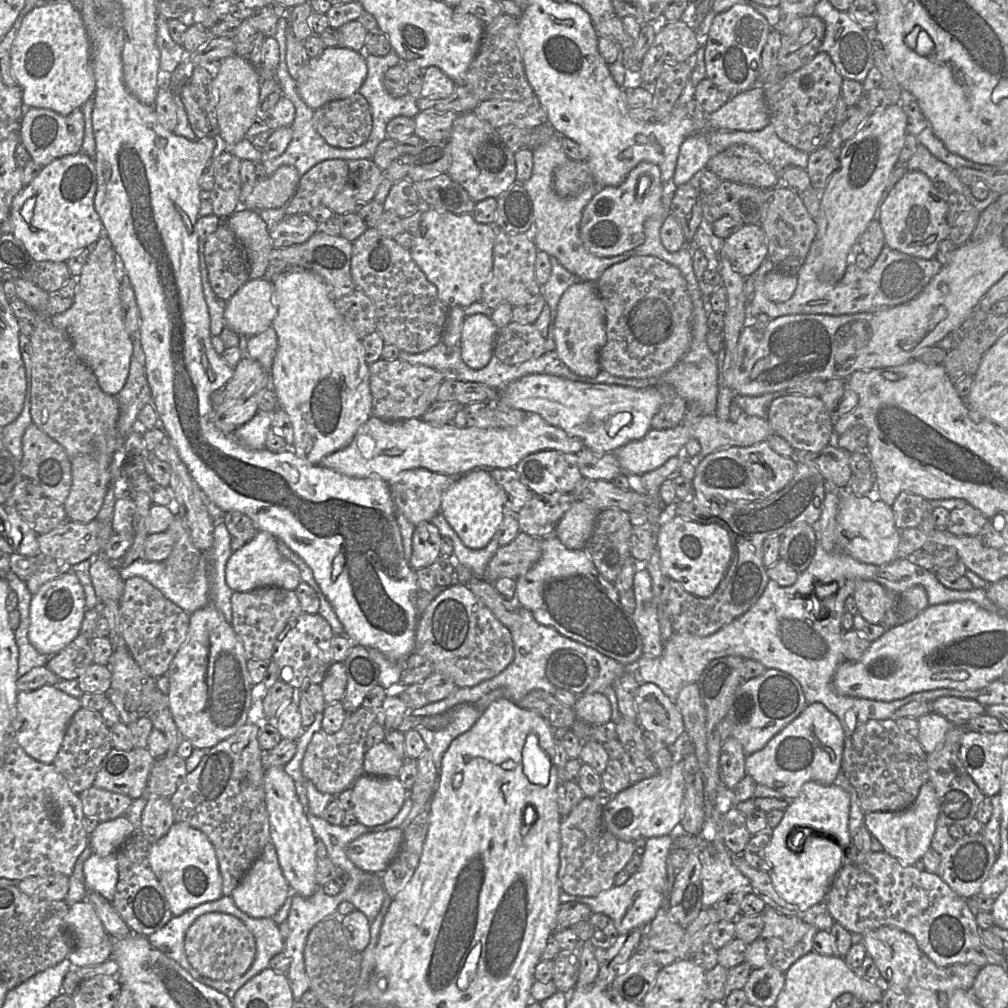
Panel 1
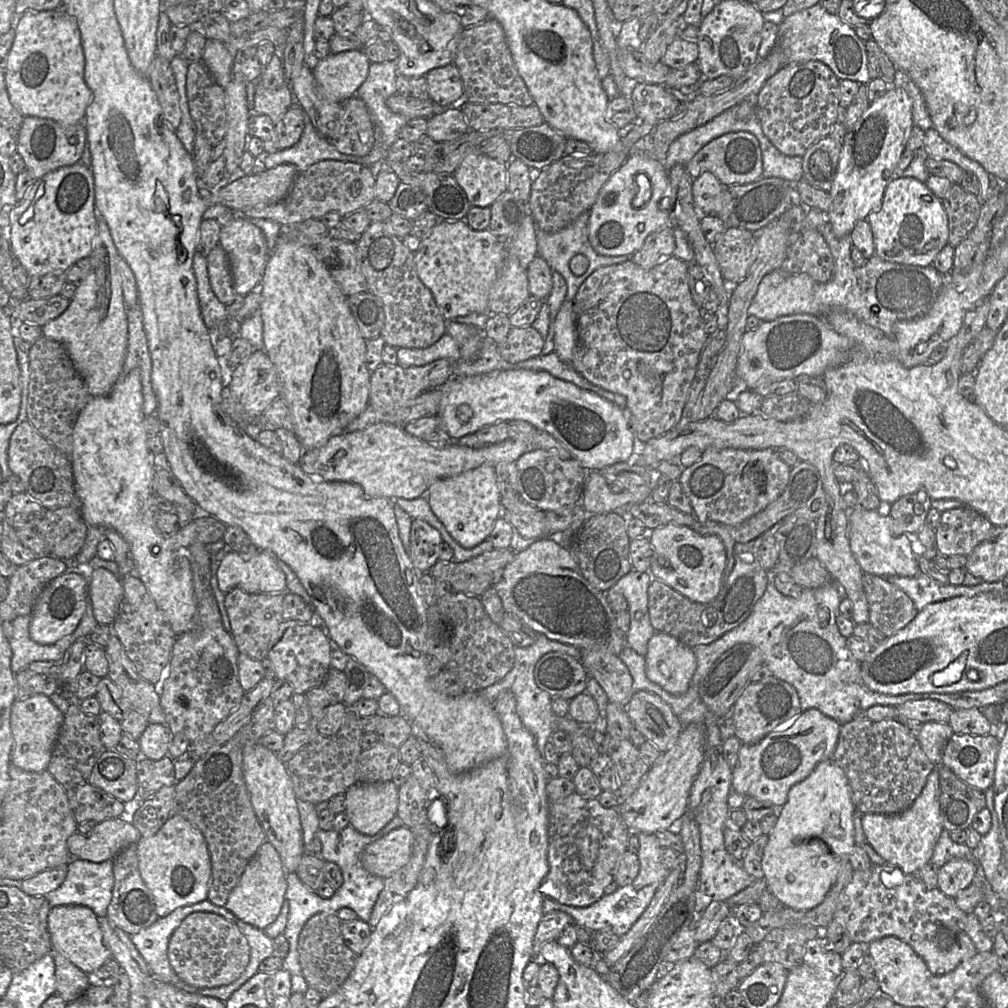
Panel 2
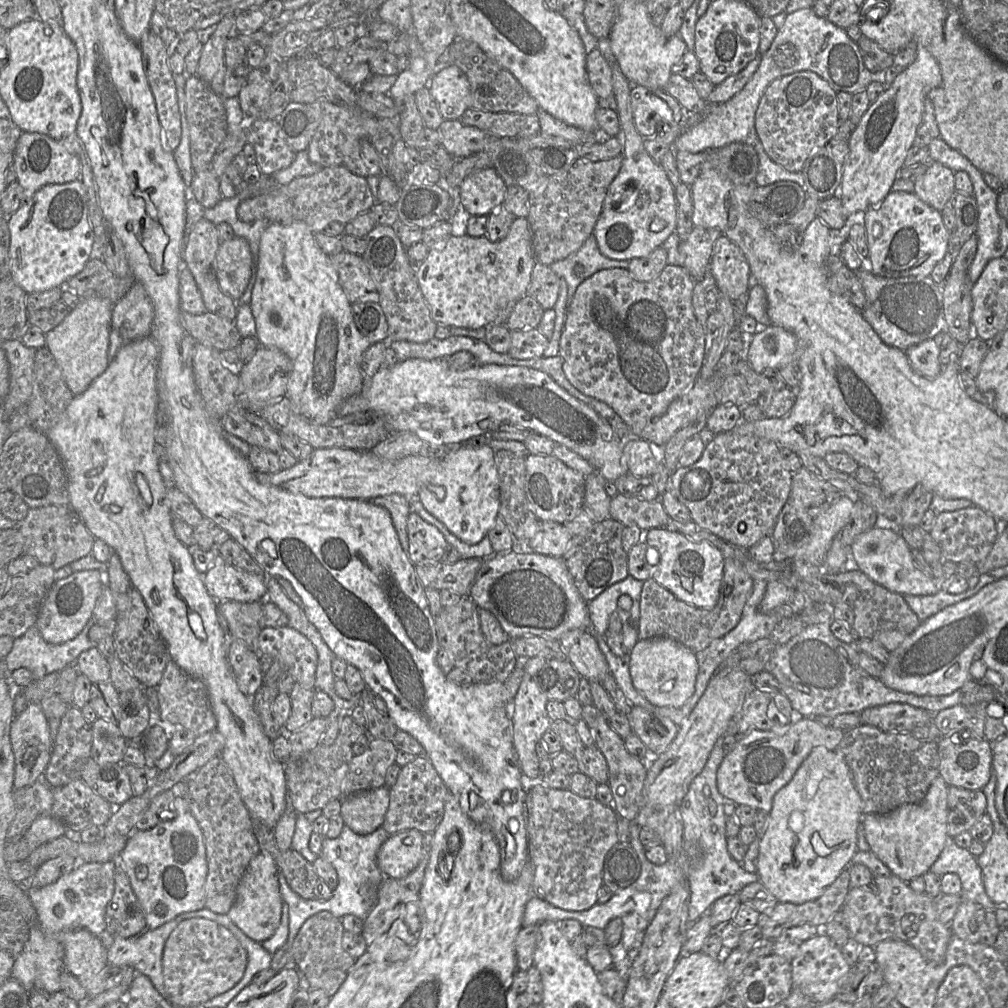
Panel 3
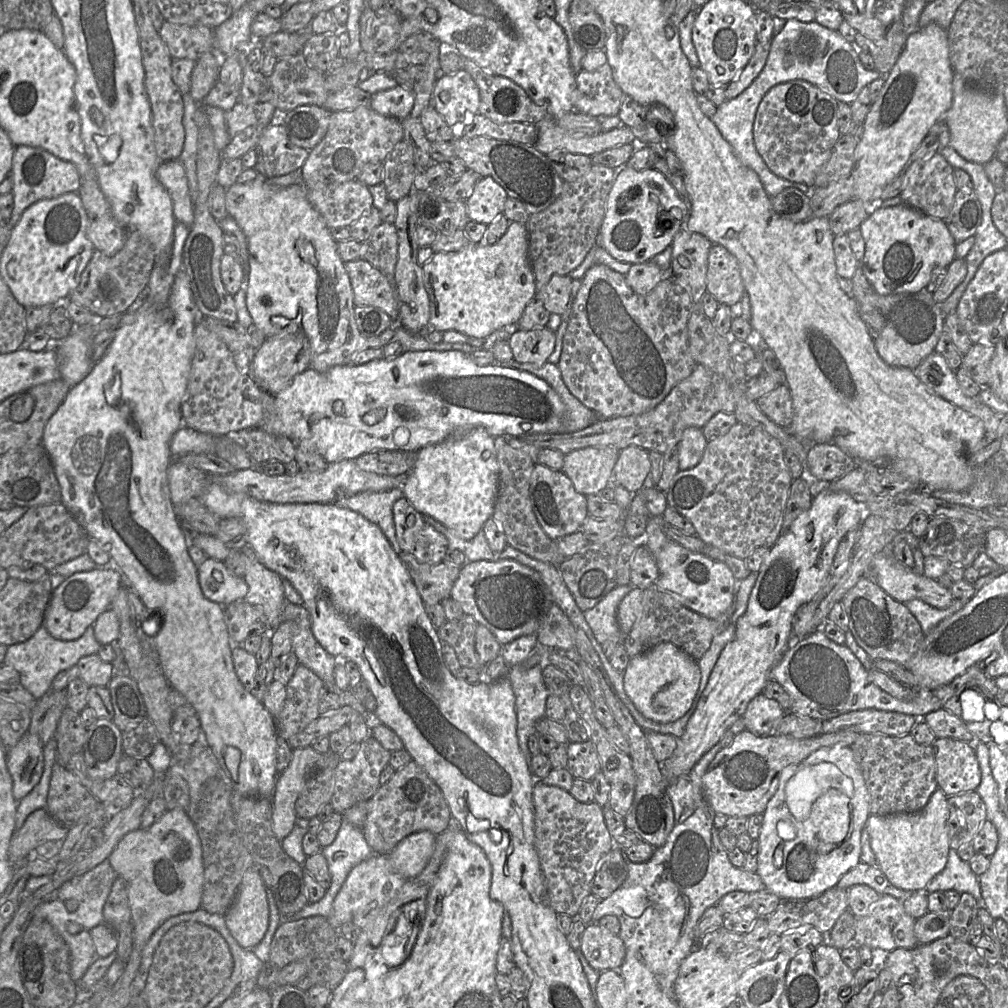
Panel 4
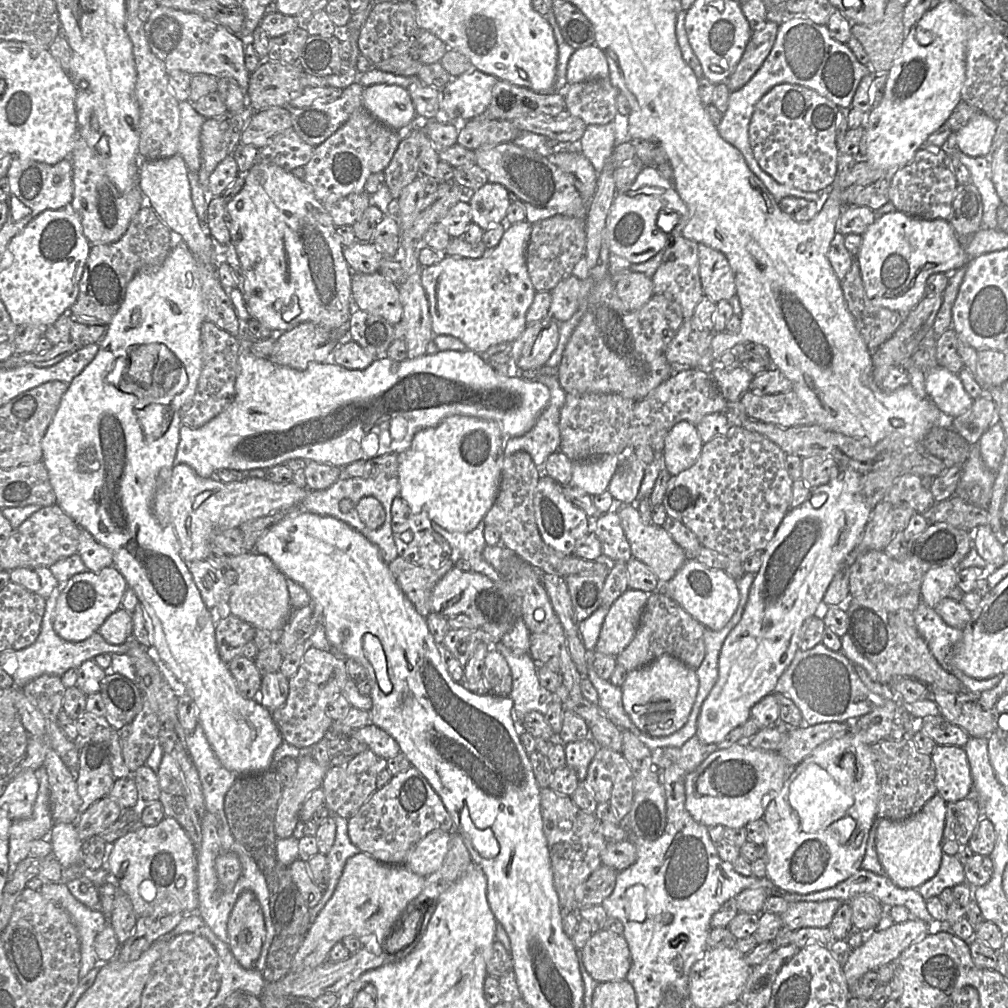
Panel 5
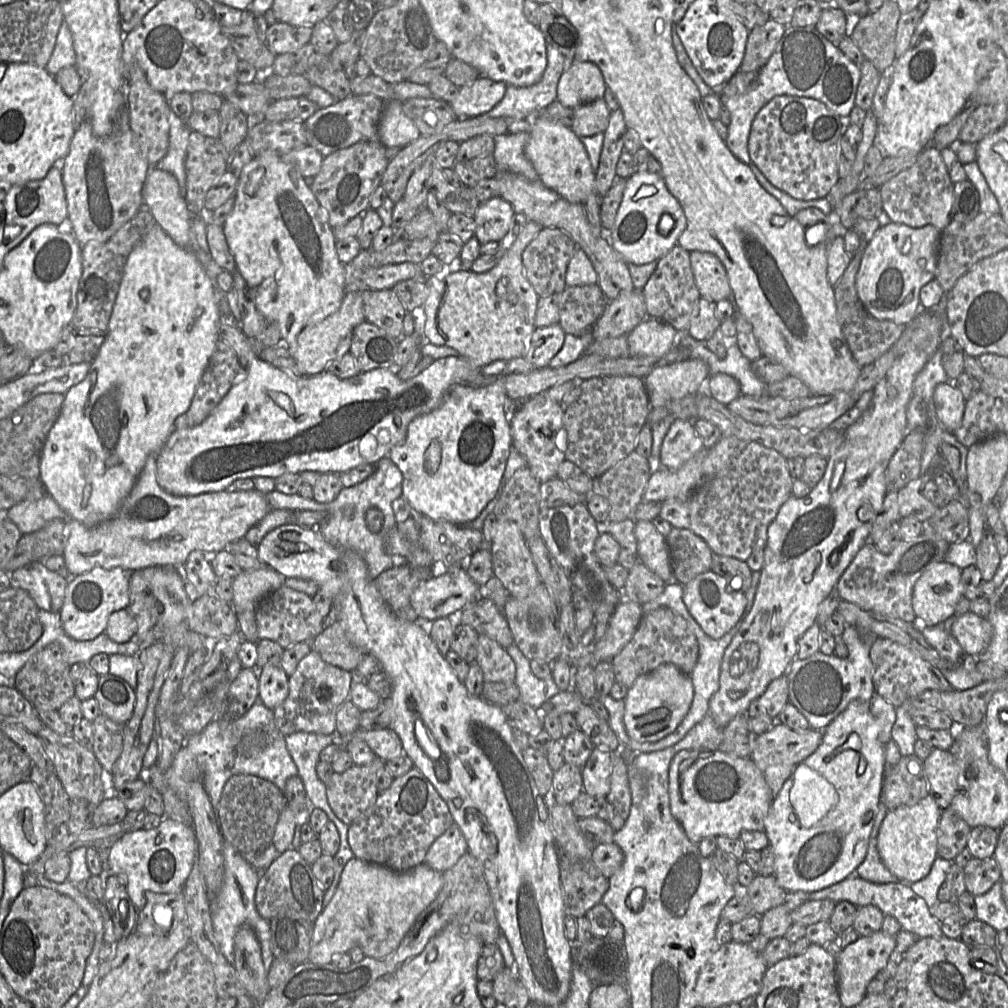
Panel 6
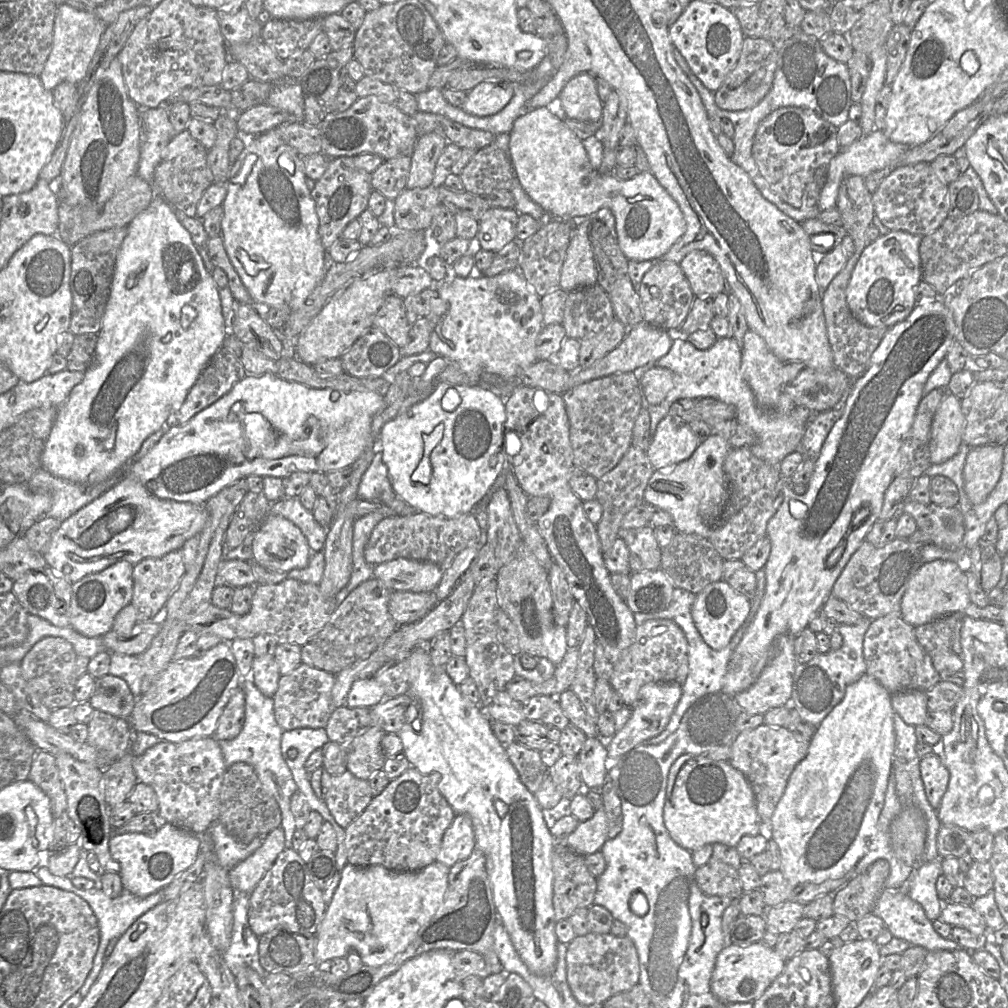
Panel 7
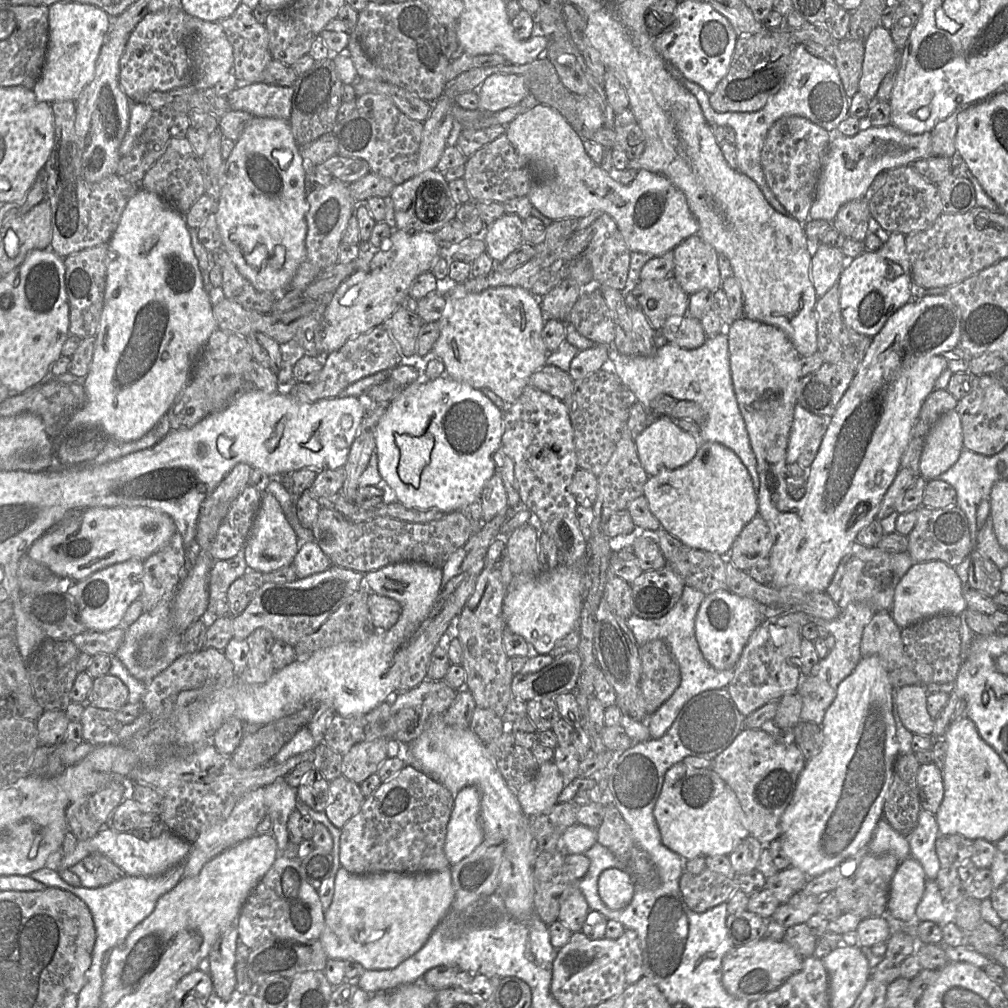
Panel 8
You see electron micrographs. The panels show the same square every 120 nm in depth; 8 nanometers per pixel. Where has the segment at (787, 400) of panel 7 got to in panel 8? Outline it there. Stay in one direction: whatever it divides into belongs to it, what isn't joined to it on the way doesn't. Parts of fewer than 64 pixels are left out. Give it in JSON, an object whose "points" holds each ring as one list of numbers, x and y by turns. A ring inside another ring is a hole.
{"points":[[727,334,707,337,704,344,695,349,685,349,666,342,658,345,650,356,624,356,610,347,608,366,649,415,652,414,651,402,660,394,667,394,676,401,688,400,699,404,705,415,703,423,699,424,699,445,717,442,731,449,747,468,752,486,758,491,756,458,732,383],[799,403,794,407,793,423,791,426,786,451,786,463,796,463,803,447,813,436,817,429,827,429,827,420,831,417,823,417,809,412]]}

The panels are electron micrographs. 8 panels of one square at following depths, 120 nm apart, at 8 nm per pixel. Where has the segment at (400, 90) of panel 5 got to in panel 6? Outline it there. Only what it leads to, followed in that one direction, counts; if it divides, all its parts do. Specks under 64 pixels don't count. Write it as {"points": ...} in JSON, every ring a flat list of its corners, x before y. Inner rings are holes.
{"points":[[395,99,386,102,378,125,378,135,386,148,403,148,418,139,420,132,404,113,403,102]]}

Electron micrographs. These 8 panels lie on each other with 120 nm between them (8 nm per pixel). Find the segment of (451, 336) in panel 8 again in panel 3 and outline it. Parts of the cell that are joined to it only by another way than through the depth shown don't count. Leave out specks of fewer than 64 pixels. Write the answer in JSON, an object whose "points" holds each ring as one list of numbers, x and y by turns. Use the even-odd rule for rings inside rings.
{"points":[[515,217,507,236,497,242,491,242,486,235,480,237,471,237,468,234,465,234,463,236,452,235,447,240,436,243,429,248,428,255,425,260,421,264,416,265,415,274,423,297,429,307,431,317,438,325,476,329,494,324,498,315,500,315,501,311,505,309,507,305,515,305,518,300,527,295,527,288,531,282,531,274,534,265,535,256,532,246,532,234,529,222,525,217]]}

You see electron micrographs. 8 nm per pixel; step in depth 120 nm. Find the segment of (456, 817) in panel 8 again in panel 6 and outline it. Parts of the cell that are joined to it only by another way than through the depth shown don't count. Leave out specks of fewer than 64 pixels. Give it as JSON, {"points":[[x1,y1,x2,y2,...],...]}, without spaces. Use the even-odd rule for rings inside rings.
{"points":[[453,823,429,847,424,863,433,870,443,873,454,866,468,851,467,842,460,828]]}

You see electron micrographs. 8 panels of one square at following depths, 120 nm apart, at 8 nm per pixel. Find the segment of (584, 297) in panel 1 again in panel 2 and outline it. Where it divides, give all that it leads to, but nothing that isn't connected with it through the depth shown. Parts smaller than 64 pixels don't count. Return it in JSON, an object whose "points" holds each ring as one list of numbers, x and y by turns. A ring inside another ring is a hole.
{"points":[[564,300,556,317,555,348,559,358,571,364,577,344,576,318,573,301]]}

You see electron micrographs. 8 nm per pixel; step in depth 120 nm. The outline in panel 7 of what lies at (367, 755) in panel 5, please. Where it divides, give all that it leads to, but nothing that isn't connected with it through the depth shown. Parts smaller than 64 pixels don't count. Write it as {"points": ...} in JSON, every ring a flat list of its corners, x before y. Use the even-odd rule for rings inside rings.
{"points":[[346,770,331,776,325,803,338,825,345,829,362,814,373,797,369,781]]}

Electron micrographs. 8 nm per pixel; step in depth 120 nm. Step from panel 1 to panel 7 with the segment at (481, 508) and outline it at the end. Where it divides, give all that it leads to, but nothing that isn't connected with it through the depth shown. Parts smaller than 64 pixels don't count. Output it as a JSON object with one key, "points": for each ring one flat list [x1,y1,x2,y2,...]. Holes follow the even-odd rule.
{"points":[[441,381,421,401,385,423,379,433,377,451,382,453,393,491,413,511,446,518,473,513,480,501,489,496,497,477,506,470,503,448,506,421,504,400,480,384]]}

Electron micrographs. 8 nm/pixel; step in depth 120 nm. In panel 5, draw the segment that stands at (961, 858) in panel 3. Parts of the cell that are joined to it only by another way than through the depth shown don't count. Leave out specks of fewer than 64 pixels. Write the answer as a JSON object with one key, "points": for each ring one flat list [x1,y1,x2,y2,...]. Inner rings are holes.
{"points":[[943,853,940,868,930,880,917,888,922,897,927,900,939,896,946,888,965,883,964,865,955,855]]}

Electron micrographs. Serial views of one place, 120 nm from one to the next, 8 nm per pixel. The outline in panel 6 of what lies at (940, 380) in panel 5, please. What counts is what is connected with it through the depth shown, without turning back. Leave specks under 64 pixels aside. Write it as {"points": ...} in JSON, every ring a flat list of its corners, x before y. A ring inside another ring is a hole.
{"points":[[952,381,936,385,933,394,936,414,946,430,954,432,961,424,966,400]]}

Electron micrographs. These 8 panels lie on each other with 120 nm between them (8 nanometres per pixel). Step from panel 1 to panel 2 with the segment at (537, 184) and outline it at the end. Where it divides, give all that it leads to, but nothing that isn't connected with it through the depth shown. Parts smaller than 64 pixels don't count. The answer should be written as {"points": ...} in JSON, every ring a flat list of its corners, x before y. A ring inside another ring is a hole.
{"points":[[590,210,579,215,569,226,560,231,549,233,537,230,538,255,546,260,553,271,560,273,567,283,566,300,573,301,581,284,598,268,619,264,630,260,630,255,606,256,595,251,589,240],[576,254,583,254,589,260,589,267,585,273,577,276,570,269,570,261]]}

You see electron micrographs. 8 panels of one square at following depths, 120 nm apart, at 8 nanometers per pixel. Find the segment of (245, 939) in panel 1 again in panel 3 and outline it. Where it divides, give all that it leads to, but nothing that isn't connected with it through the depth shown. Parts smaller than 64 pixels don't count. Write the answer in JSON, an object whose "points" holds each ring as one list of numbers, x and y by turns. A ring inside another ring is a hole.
{"points":[[201,917,181,921,165,942,162,956,166,999,175,1007,194,1006,231,989,243,976,247,952,224,926]]}

